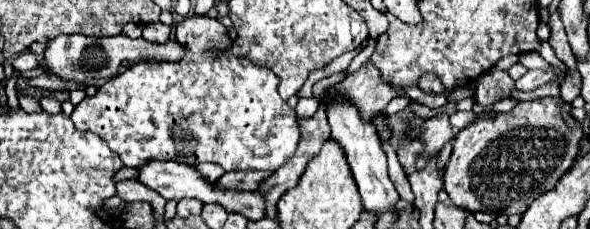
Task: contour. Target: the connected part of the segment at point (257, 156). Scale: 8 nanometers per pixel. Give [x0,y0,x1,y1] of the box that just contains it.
[71,16,299,172]

